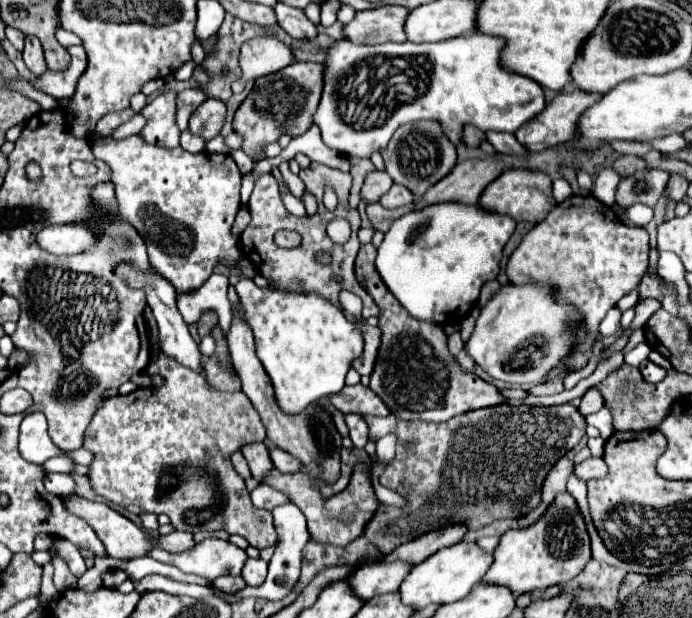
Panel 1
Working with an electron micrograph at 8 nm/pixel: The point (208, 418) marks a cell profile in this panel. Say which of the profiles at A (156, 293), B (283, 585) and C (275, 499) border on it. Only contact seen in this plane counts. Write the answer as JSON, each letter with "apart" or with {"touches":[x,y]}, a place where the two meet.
{"A":{"touches":[176,360]},"B":{"touches":[274,528]},"C":{"touches":[256,506]}}

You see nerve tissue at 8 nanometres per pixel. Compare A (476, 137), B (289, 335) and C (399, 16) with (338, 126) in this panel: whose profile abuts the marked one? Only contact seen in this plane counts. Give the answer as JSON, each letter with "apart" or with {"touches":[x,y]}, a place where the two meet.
{"A":{"touches":[474,127]},"B":"apart","C":{"touches":[373,44]}}

